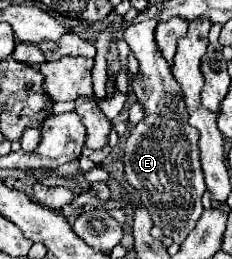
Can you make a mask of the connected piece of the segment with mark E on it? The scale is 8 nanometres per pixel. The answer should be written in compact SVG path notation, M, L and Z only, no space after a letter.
M146 19L126 27L122 33L124 41L130 45L140 63L140 73L132 79L130 87L144 109L144 119L130 129L124 145L122 181L138 193L142 205L150 211L154 225L158 225L164 235L172 237L174 243L182 243L196 227L194 223L204 211L200 199L206 191L206 185L196 145L198 135L196 129L188 123L184 93L180 91L170 65L156 47L156 25L158 19Z

